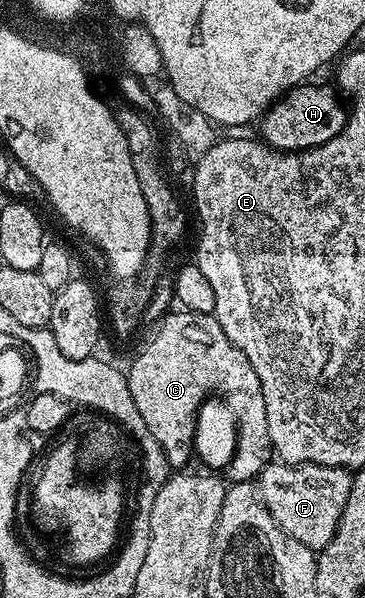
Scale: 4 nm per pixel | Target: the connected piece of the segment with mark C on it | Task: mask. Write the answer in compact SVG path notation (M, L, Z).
M184 308L178 309L176 312L170 312L160 319L161 327L153 334L153 339L146 344L145 350L141 350L137 354L137 359L130 364L127 369L127 377L129 387L131 388L131 400L135 400L135 408L139 408L139 416L143 416L143 424L147 424L147 428L151 432L151 436L155 436L155 440L161 445L161 450L165 453L165 459L169 461L170 467L181 468L185 461L191 458L191 447L194 445L194 427L197 411L204 404L205 400L210 396L220 396L224 399L226 405L229 406L234 418L237 421L237 447L234 450L233 459L230 460L227 467L227 478L230 483L235 482L253 482L257 475L261 473L264 466L268 466L274 457L273 445L271 444L271 432L267 432L267 404L263 400L263 384L259 384L259 376L255 376L255 368L251 368L251 364L247 360L247 356L243 352L239 352L239 348L235 348L235 344L231 344L231 340L227 340L227 332L223 332L223 328L217 322L212 314L194 314L192 310Z

